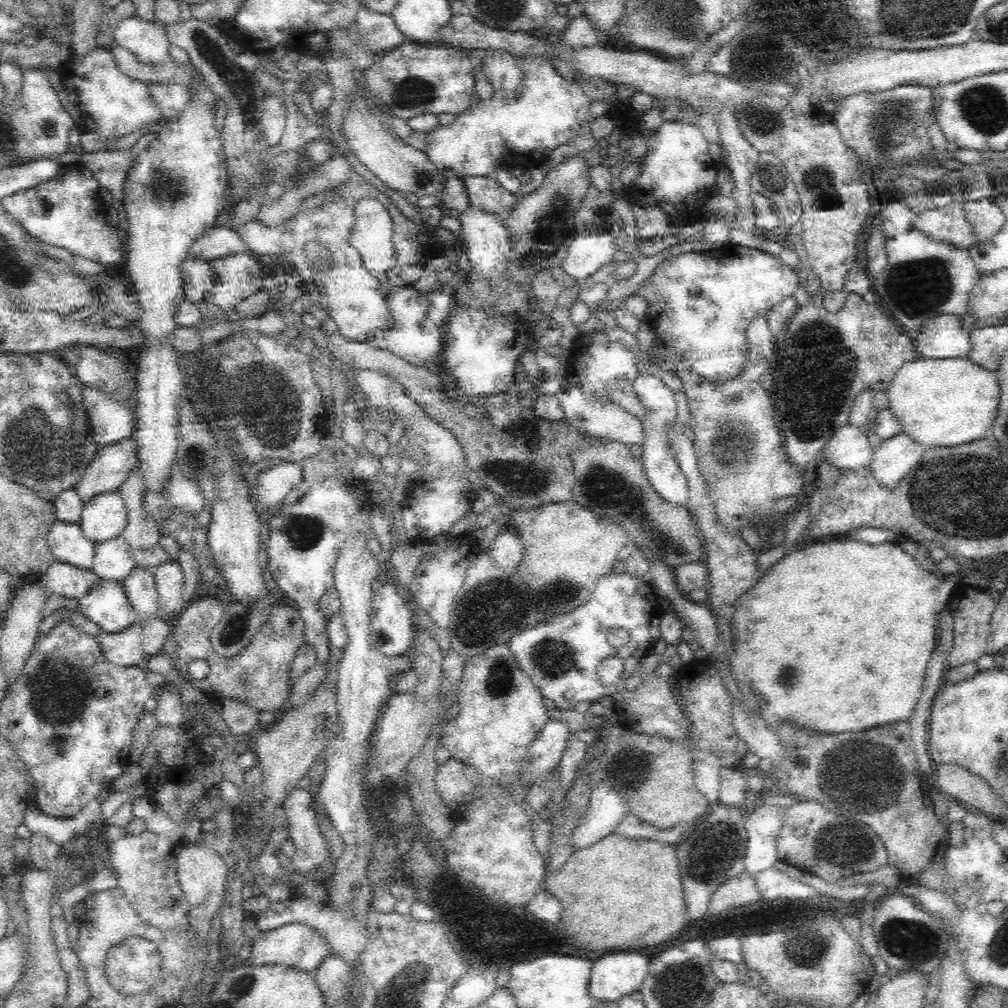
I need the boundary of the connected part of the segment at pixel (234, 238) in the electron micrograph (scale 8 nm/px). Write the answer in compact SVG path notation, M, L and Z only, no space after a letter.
M214 225L207 228L206 232L190 245L187 256L211 261L241 252L247 252L247 248L239 234L224 225Z

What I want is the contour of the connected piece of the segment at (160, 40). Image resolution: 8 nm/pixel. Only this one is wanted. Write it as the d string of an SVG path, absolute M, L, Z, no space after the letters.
M138 16L126 18L114 28L113 45L130 50L144 64L164 64L170 57L169 39L162 25Z

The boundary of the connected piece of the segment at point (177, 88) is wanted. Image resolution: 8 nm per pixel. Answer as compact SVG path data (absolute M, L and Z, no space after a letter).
M178 83L162 84L150 91L150 96L155 100L162 116L167 119L178 117L191 98L189 87Z

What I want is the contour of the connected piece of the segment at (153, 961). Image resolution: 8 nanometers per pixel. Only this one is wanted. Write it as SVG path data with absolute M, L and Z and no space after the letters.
M149 940L120 942L108 952L105 972L117 991L136 995L155 985L162 972L162 957Z

